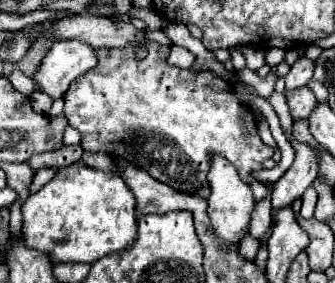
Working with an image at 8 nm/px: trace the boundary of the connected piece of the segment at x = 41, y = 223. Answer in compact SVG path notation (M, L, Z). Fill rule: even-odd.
M80 162L60 168L56 176L42 186L34 196L30 196L22 206L22 240L26 248L44 252L50 256L50 262L96 262L106 254L124 250L136 238L136 200L130 188L120 176L102 172Z

